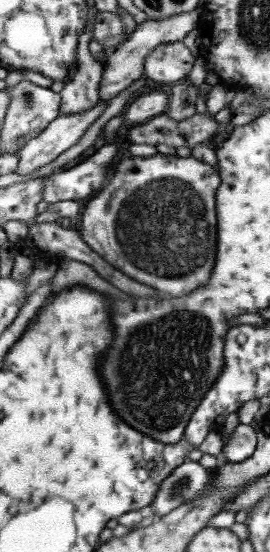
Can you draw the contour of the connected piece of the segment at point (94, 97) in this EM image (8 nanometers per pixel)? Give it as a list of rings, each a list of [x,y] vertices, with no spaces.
[[[94,22],[86,26],[84,34],[78,40],[78,50],[76,50],[76,60],[78,60],[78,70],[74,72],[72,80],[64,86],[62,94],[62,116],[70,114],[82,114],[92,110],[94,106],[100,104],[100,86],[104,78],[104,64],[98,64],[90,52],[88,44],[94,40]]]

